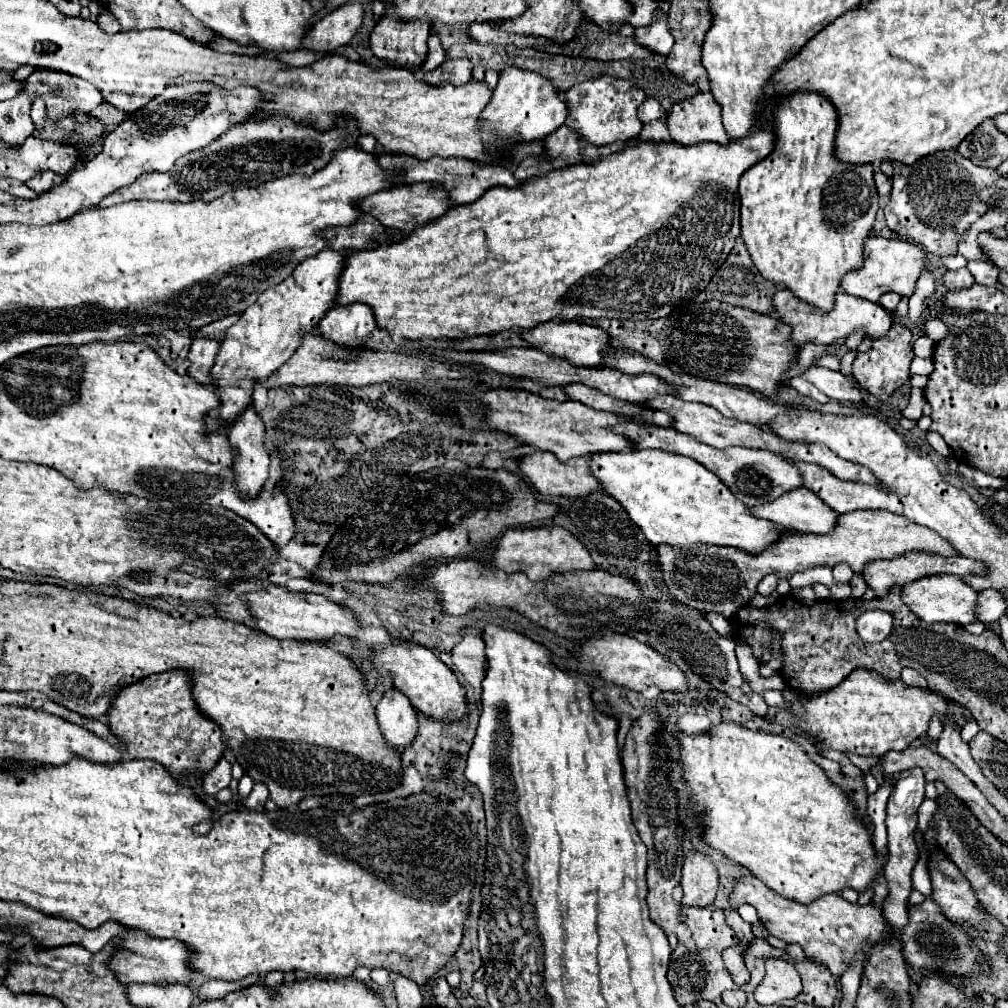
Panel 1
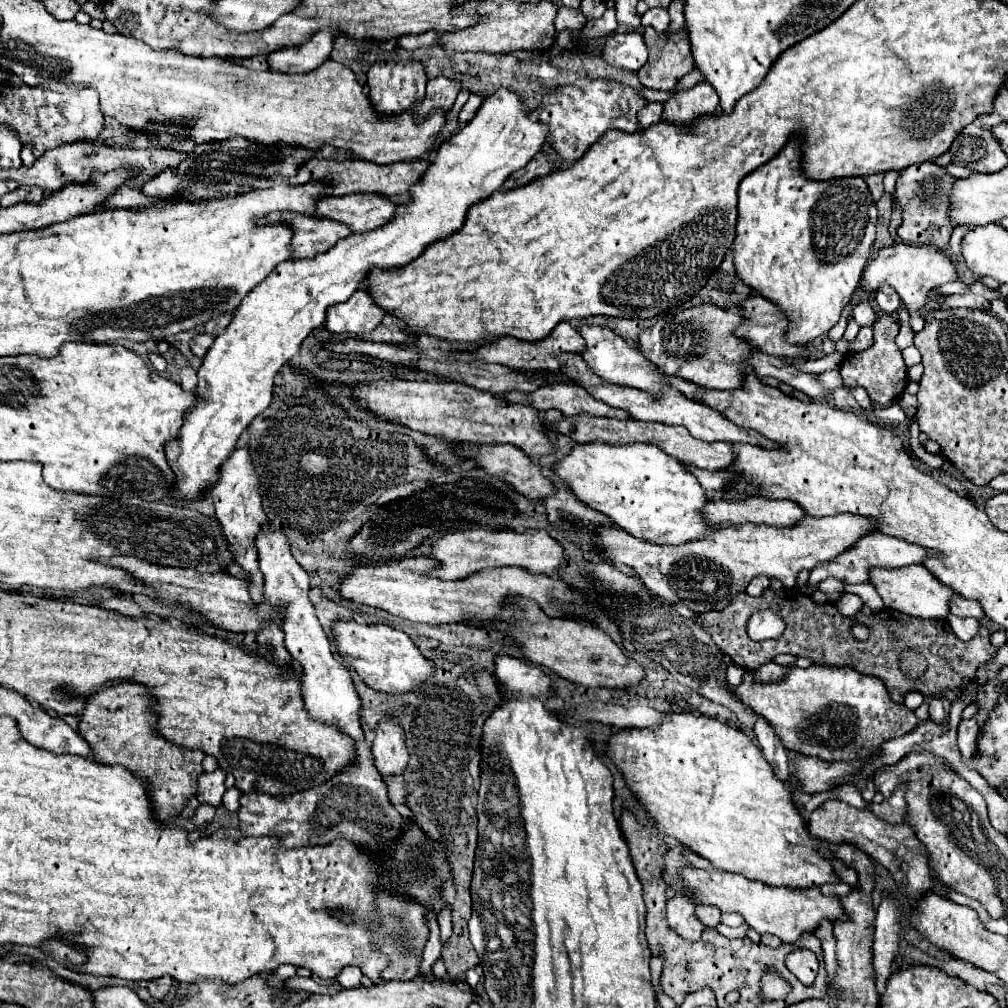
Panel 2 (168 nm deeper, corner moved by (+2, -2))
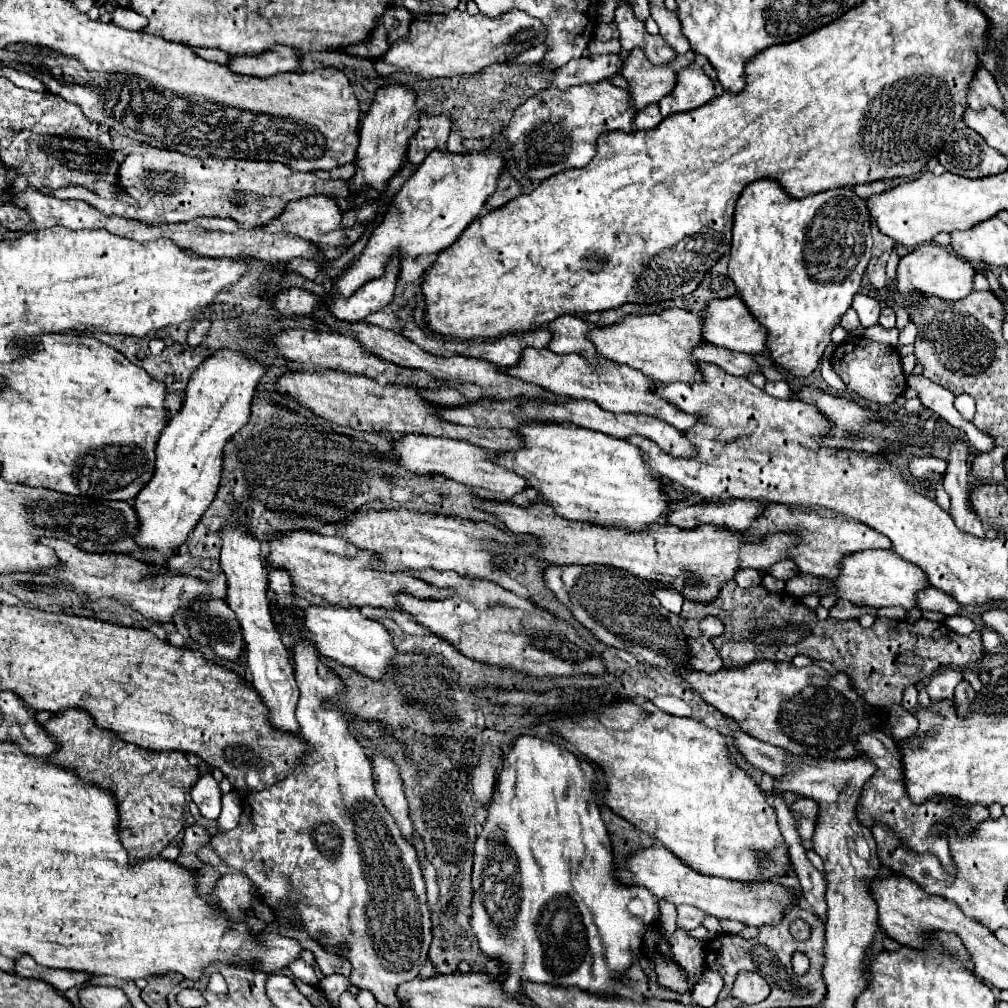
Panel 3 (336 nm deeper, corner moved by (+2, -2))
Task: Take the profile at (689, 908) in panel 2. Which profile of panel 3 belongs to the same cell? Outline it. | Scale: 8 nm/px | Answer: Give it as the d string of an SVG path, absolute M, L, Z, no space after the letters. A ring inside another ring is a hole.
M676 930L672 934L670 950L674 956L674 962L680 966L680 970L686 974L688 984L696 984L696 980L704 972L704 958L706 958L706 942L690 938L686 930Z

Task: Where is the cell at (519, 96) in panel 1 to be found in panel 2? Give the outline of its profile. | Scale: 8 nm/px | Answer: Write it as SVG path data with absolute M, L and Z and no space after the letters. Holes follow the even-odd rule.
M502 86L490 98L484 100L484 104L478 108L476 116L464 128L460 128L460 132L450 136L436 150L430 168L422 176L420 184L416 184L416 188L412 188L412 192L410 192L412 202L402 204L398 208L398 212L394 214L394 218L390 220L390 224L384 224L382 228L368 230L362 234L350 234L348 238L340 240L328 252L314 256L314 258L318 258L318 264L312 258L296 258L296 260L290 258L290 260L278 264L278 268L258 288L254 288L254 292L250 292L250 296L246 296L246 300L242 300L242 304L238 306L238 310L232 316L232 322L226 326L226 330L220 336L216 336L212 348L208 350L208 354L198 370L198 388L196 388L198 400L186 414L186 420L184 420L178 440L166 444L166 456L170 458L170 466L174 468L174 474L178 474L176 500L178 502L194 500L198 492L210 488L218 480L218 468L222 466L226 456L230 456L230 452L234 450L236 440L242 434L242 430L260 412L264 412L270 406L274 376L286 362L290 362L292 356L298 354L304 338L314 328L320 328L324 324L326 310L332 304L346 302L352 296L352 292L358 290L358 286L364 282L366 274L372 268L384 270L384 268L404 266L404 264L412 262L418 254L422 254L422 250L428 244L442 240L442 238L454 234L456 230L460 230L464 224L464 218L466 218L466 210L472 204L476 204L476 202L488 198L492 192L496 192L512 172L524 168L532 160L532 156L542 148L548 134L550 134L548 124L532 122L530 112L522 104L522 98L516 92L510 92L510 88Z

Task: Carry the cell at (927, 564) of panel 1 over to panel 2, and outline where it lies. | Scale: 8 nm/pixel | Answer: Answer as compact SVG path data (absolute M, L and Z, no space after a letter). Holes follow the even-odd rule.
M874 532L874 536L866 536L866 540L862 540L862 544L858 544L858 548L854 548L854 552L846 552L846 556L838 556L838 560L834 560L834 564L822 564L822 568L816 568L814 572L810 572L808 586L816 586L822 580L826 580L828 576L836 576L844 584L870 584L872 582L870 580L872 568L886 568L886 570L906 568L912 564L922 564L930 554L936 554L936 552L928 552L922 546L904 542L902 538Z

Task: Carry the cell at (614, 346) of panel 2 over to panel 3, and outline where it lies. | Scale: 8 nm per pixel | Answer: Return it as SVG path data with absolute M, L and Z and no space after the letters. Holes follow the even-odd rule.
M560 316L548 324L542 324L542 328L546 328L552 334L548 350L556 354L582 352L588 360L594 360L596 350L586 336L586 332L592 326L586 320L576 318L576 316Z

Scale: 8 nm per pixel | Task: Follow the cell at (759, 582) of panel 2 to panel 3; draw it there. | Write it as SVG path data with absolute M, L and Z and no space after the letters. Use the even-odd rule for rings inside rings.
M742 568L742 570L738 570L738 574L734 576L734 580L736 580L742 588L750 588L750 586L762 582L762 574L760 574L758 570L752 570L752 568Z

